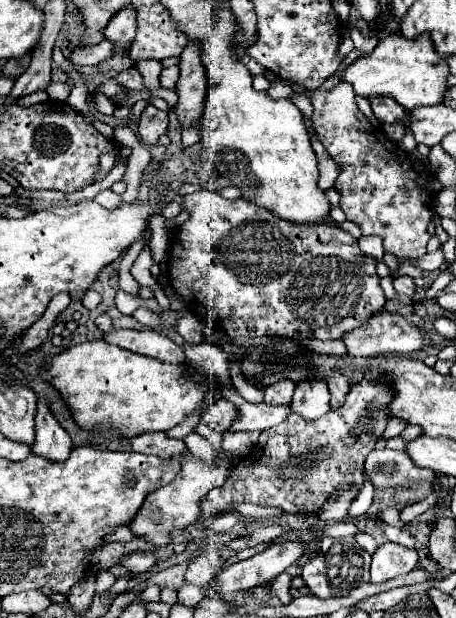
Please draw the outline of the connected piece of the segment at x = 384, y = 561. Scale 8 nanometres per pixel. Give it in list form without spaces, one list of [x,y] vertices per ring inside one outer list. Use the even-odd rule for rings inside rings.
[[[385,543],[373,553],[371,583],[385,583],[399,575],[405,575],[417,565],[417,551],[399,543]]]

